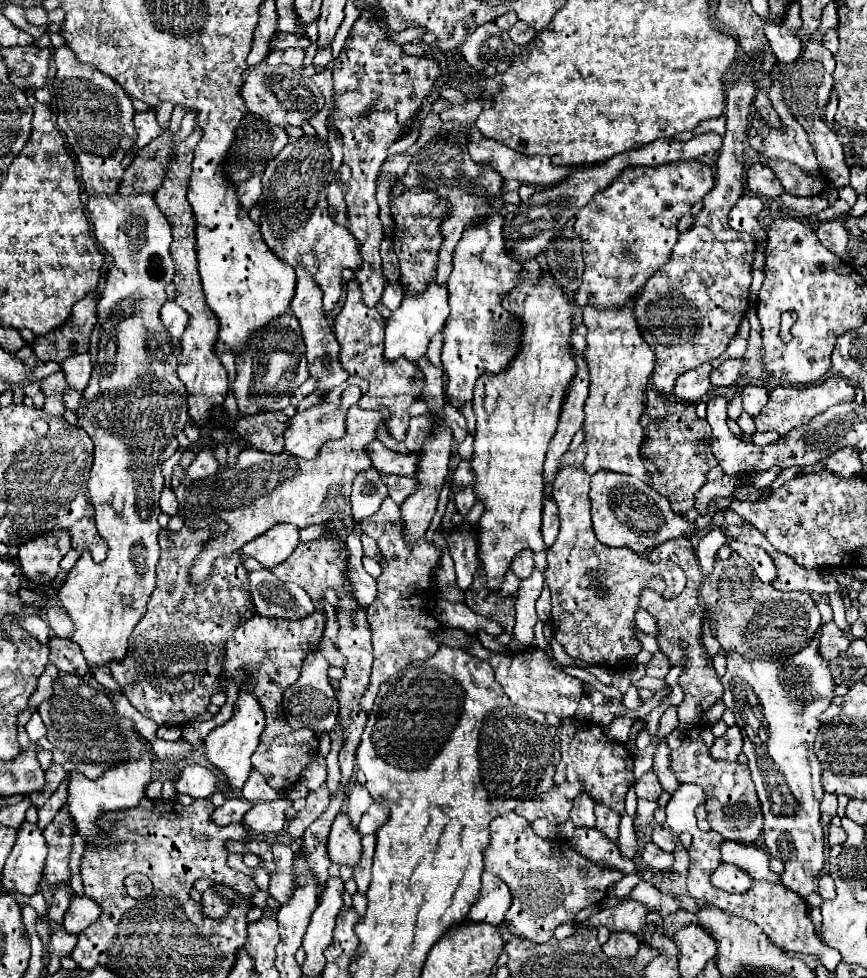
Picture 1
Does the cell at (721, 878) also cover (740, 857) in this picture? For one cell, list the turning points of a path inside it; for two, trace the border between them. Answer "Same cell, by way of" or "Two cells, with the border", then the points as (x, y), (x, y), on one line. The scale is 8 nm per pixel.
Two cells, with the border (723, 862), (733, 864), (734, 866), (736, 866), (736, 868), (740, 868), (742, 872), (746, 872), (746, 874), (749, 874), (753, 878), (753, 880)

